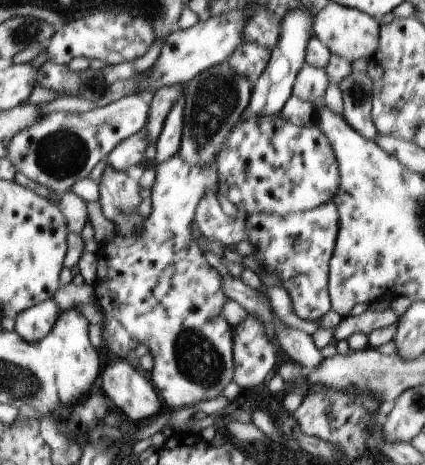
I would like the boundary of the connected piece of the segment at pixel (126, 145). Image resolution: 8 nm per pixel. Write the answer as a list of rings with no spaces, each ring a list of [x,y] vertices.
[[[143,130],[126,137],[115,144],[107,154],[106,163],[114,170],[125,172],[131,165],[144,162],[143,155],[148,146],[148,139]]]

